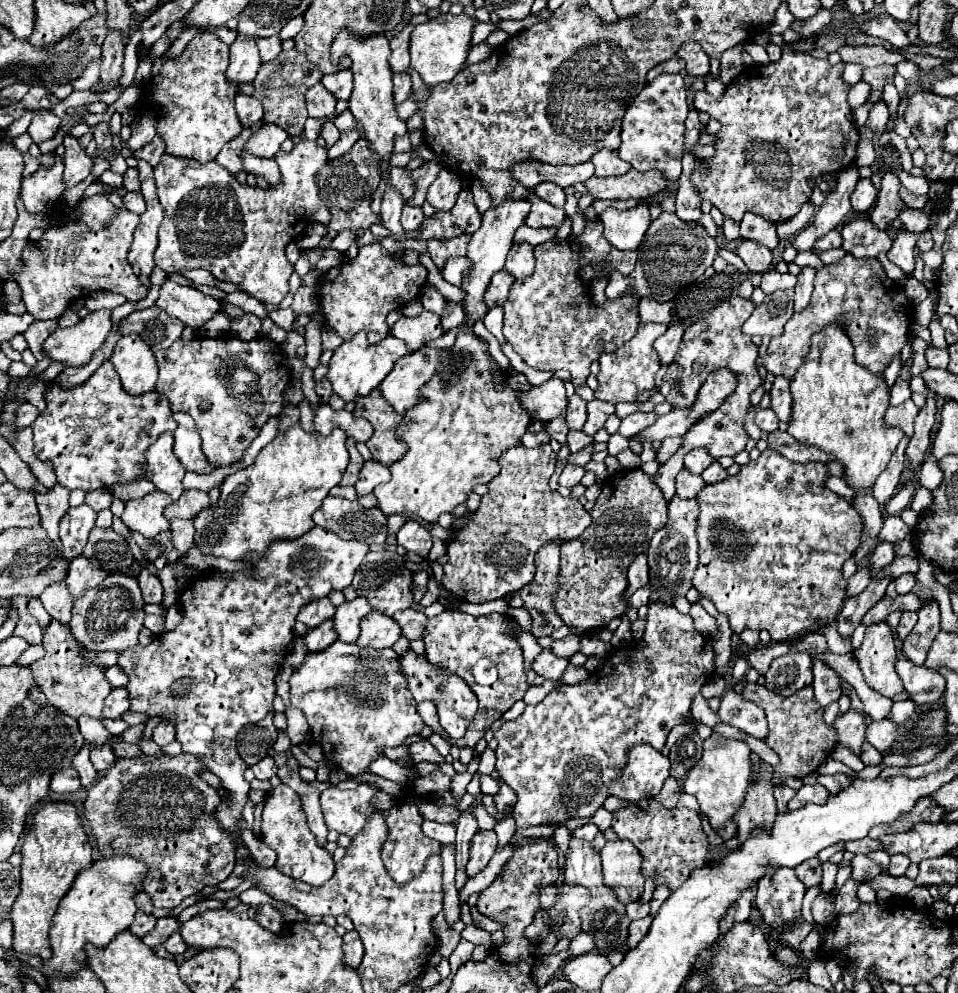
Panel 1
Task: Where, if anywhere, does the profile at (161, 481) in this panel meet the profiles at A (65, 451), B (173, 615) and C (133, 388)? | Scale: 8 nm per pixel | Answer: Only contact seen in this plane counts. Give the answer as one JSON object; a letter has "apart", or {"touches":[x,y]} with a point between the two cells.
{"A":{"touches":[149,447]},"B":"apart","C":"apart"}

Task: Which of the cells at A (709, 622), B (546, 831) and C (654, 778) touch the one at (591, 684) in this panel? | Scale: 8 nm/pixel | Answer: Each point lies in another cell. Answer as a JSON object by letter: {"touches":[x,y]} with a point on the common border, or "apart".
{"A":{"touches":[697,629]},"B":{"touches":[536,825]},"C":{"touches":[626,761]}}

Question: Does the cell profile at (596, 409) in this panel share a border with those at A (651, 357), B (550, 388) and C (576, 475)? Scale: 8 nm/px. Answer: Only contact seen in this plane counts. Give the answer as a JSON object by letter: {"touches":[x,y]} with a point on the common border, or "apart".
{"A":{"touches":[605,401]},"B":"apart","C":"apart"}

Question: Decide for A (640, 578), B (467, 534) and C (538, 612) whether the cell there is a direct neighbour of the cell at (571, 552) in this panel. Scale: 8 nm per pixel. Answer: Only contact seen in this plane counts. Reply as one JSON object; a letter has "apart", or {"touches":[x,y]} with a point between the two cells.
{"A":{"touches":[626,574]},"B":{"touches":[583,529]},"C":{"touches":[559,586]}}

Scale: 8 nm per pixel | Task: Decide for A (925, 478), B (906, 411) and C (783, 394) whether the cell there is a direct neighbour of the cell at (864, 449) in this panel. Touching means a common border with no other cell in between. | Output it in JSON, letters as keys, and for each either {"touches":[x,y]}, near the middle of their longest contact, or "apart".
{"A":"apart","B":{"touches":[891,426]},"C":{"touches":[792,400]}}

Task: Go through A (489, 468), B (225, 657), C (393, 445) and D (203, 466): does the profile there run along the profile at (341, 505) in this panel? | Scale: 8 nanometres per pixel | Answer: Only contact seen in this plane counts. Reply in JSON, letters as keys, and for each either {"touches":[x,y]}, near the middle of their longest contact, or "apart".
{"A":{"touches":[381,511]},"B":{"touches":[341,537]},"C":"apart","D":"apart"}

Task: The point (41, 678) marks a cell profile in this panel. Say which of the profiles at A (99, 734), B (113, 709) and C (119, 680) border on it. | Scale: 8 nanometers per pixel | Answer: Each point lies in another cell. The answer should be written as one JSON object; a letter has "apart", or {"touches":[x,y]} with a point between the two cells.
{"A":{"touches":[89,716]},"B":{"touches":[103,703]},"C":{"touches":[105,678]}}

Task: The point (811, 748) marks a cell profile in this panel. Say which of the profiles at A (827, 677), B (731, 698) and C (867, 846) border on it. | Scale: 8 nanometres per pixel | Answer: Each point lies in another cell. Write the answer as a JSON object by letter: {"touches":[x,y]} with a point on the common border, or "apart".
{"A":{"touches":[818,703]},"B":{"touches":[763,712]},"C":"apart"}

